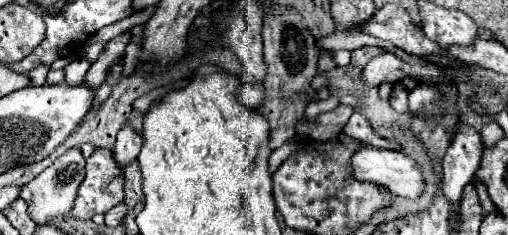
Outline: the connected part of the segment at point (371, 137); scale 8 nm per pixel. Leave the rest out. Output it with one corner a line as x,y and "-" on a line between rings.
354,112
350,116
350,126
344,126
342,130
344,136
352,136
354,140
360,140
364,144
372,144
372,146
378,146
378,148
388,148
388,150
402,150
400,144
396,142
390,142
382,136
376,134
374,126
360,114
360,112

